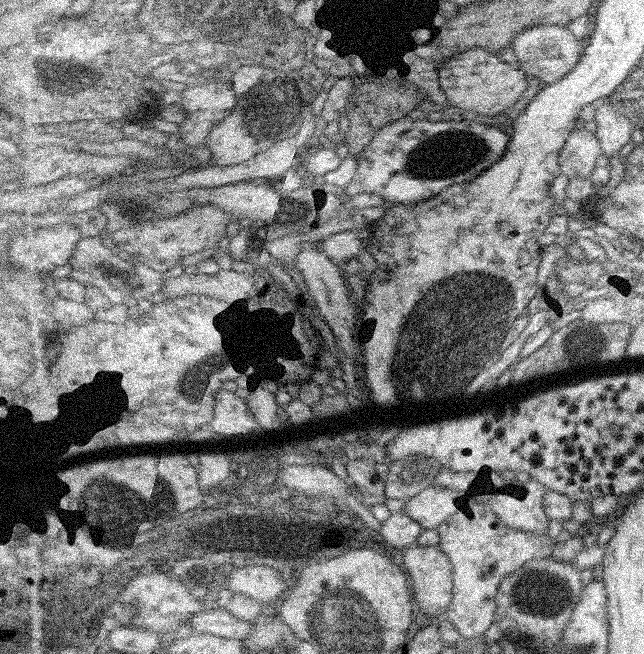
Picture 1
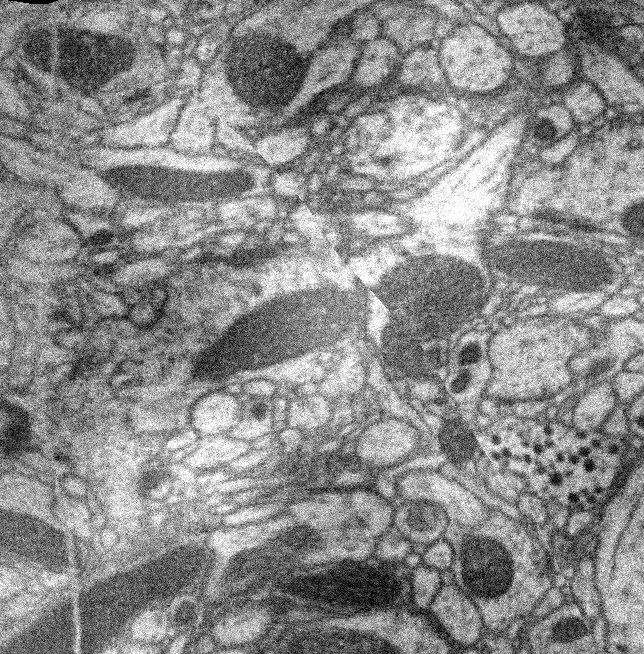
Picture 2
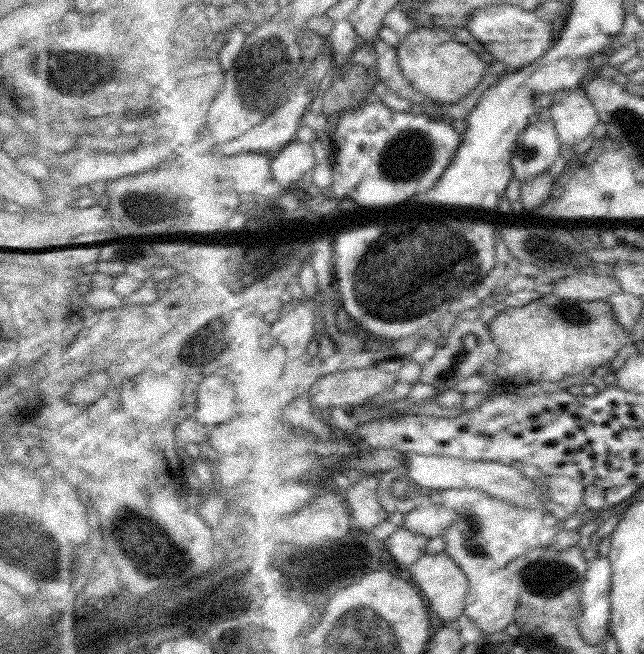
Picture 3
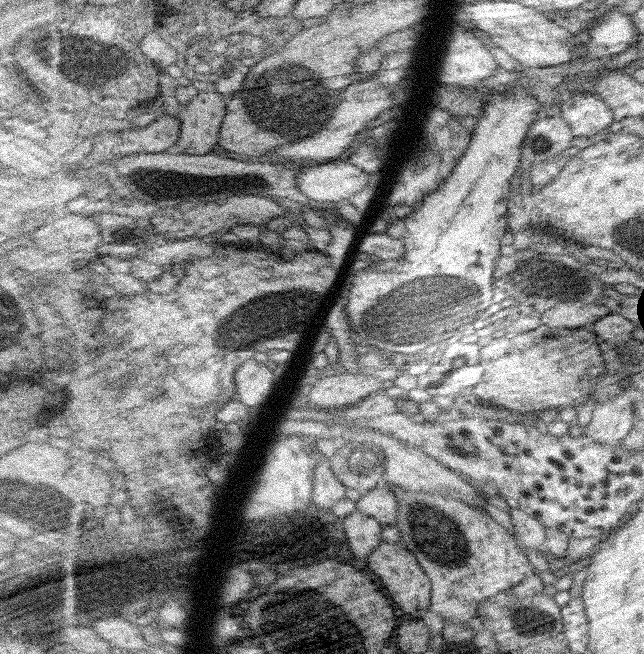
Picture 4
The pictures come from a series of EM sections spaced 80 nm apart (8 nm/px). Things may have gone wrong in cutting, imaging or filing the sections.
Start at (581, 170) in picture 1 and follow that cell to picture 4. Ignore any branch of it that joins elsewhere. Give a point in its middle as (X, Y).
(551, 137)

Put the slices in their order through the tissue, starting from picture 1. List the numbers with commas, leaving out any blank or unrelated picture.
1, 3, 4, 2

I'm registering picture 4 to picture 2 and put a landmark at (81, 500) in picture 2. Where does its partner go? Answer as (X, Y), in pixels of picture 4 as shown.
(106, 469)

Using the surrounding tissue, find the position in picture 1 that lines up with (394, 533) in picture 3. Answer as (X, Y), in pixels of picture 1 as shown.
(388, 521)

